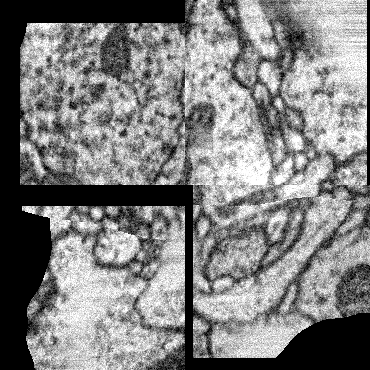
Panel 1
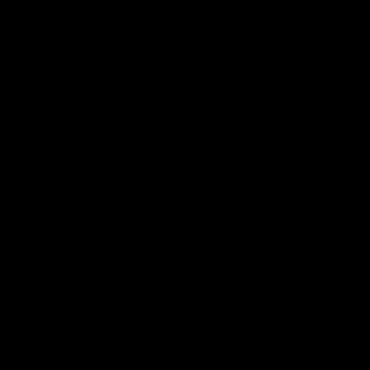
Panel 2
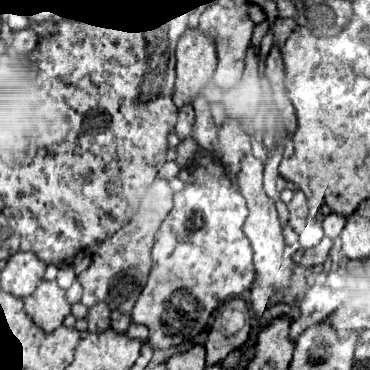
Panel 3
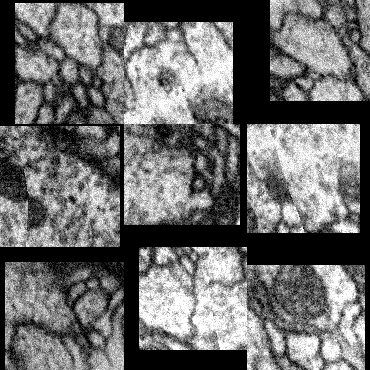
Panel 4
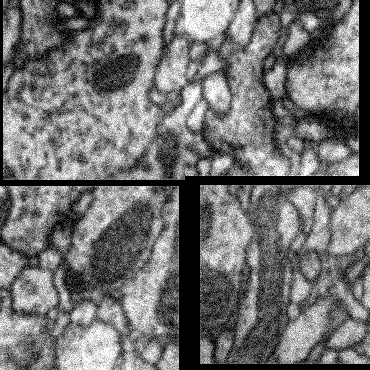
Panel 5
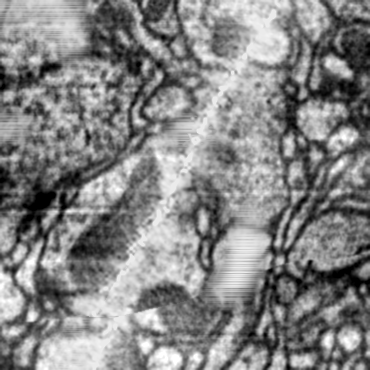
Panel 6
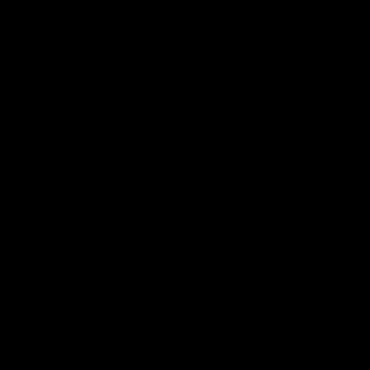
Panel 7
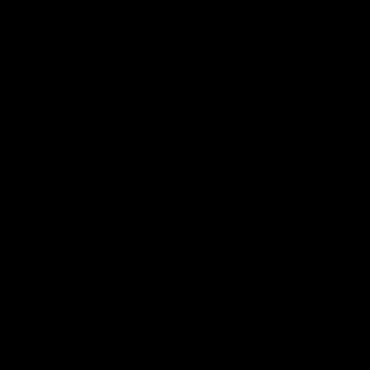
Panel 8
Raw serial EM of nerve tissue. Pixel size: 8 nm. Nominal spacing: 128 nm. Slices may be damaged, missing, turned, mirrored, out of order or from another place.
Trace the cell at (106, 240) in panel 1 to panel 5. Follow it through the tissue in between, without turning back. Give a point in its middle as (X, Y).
(34, 292)

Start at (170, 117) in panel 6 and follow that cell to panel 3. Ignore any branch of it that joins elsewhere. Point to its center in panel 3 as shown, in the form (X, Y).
(196, 54)

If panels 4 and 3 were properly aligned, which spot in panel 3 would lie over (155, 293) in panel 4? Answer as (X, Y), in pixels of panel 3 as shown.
(110, 366)

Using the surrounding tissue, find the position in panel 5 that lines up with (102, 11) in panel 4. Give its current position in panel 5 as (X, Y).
(155, 28)

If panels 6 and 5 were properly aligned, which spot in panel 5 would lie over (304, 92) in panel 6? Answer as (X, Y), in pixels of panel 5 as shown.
(293, 62)

